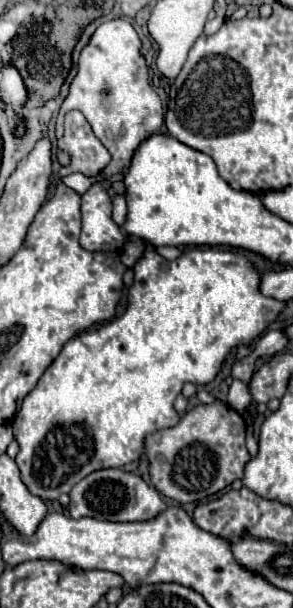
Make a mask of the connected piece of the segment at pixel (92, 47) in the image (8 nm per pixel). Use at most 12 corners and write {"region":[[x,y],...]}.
{"region":[[103,22],[57,116],[79,110],[125,172],[163,126],[141,40]]}

